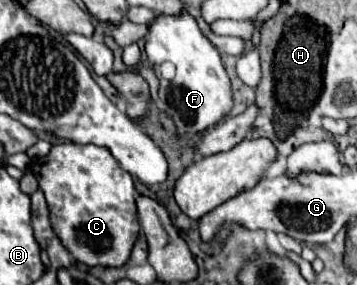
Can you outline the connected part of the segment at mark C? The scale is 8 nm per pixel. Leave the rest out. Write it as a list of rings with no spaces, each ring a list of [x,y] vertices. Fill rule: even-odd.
[[[58,143],[52,145],[50,153],[32,165],[40,181],[40,189],[46,195],[50,207],[50,221],[58,237],[64,241],[64,247],[70,251],[74,261],[86,263],[90,267],[120,267],[128,261],[134,245],[134,183],[132,175],[124,171],[118,161],[104,147],[96,145],[78,145],[78,143]]]

